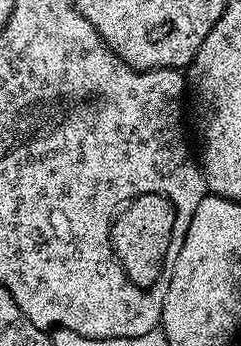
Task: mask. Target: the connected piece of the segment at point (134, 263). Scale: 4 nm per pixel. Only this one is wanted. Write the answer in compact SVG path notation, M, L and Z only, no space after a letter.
M136 197L134 207L124 217L114 217L112 228L118 249L116 259L138 283L160 281L156 277L166 273L168 261L176 261L180 255L178 246L184 233L179 224L183 218L178 205L174 203L178 203L174 197Z

